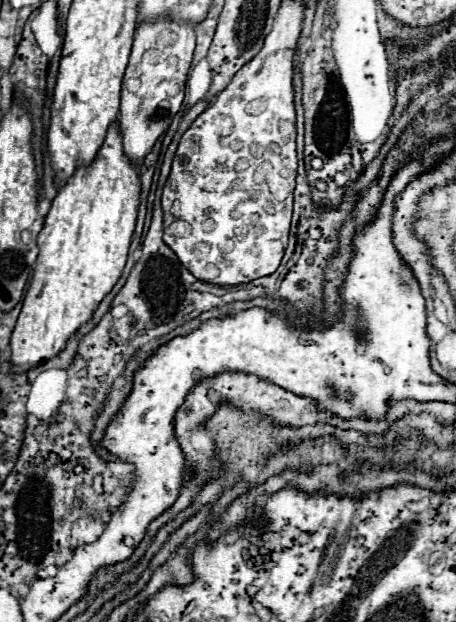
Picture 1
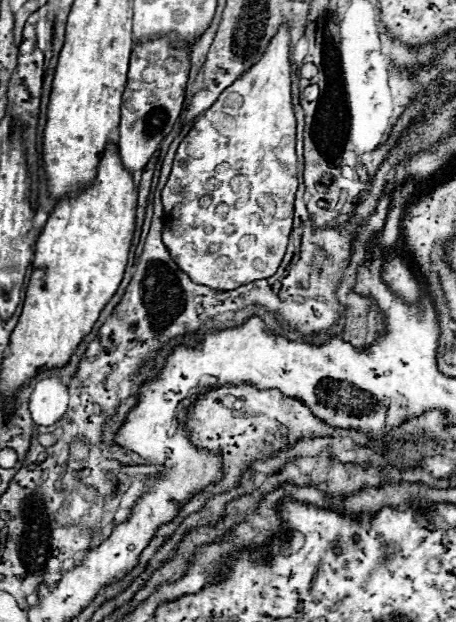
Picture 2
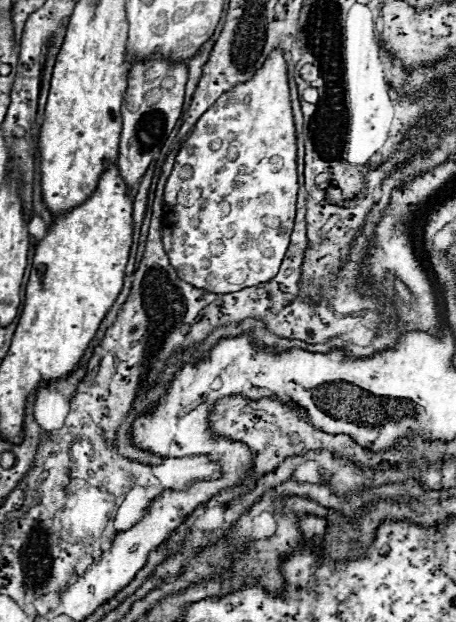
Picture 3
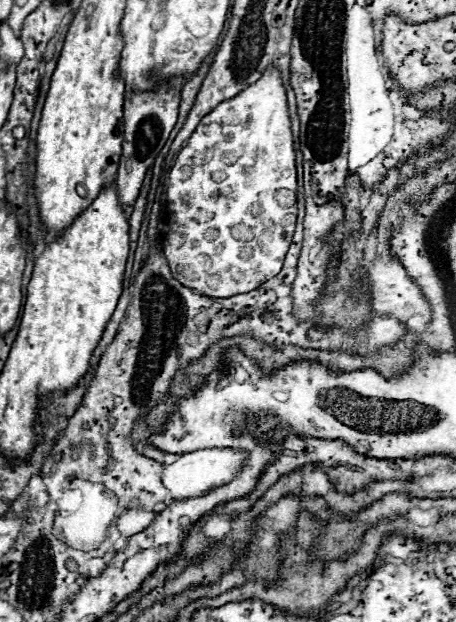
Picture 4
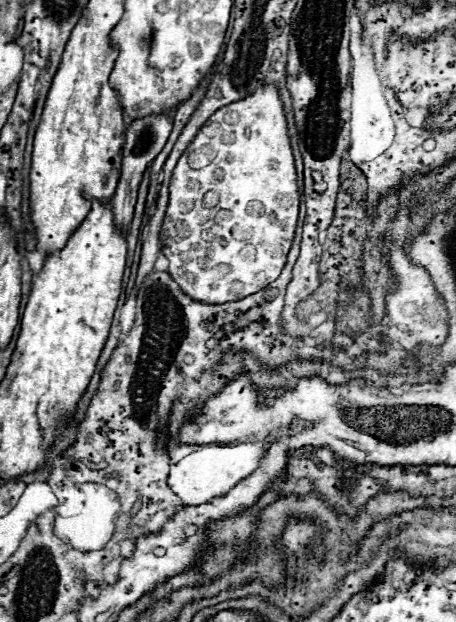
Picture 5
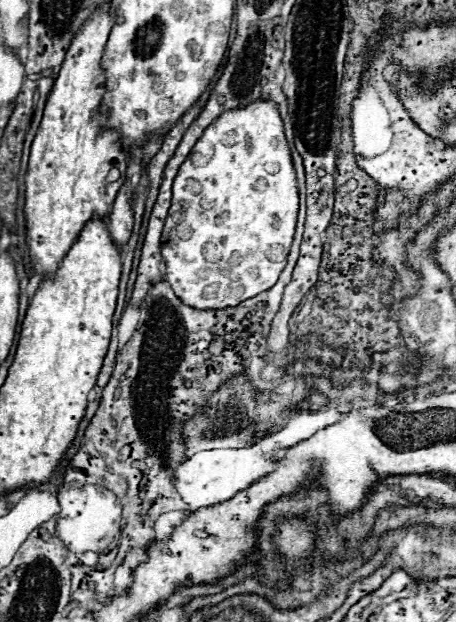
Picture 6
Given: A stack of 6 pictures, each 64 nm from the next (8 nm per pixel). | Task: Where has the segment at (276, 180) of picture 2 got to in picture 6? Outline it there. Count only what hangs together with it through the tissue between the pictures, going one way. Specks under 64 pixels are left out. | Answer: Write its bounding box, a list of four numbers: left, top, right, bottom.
[162,100,298,310]

